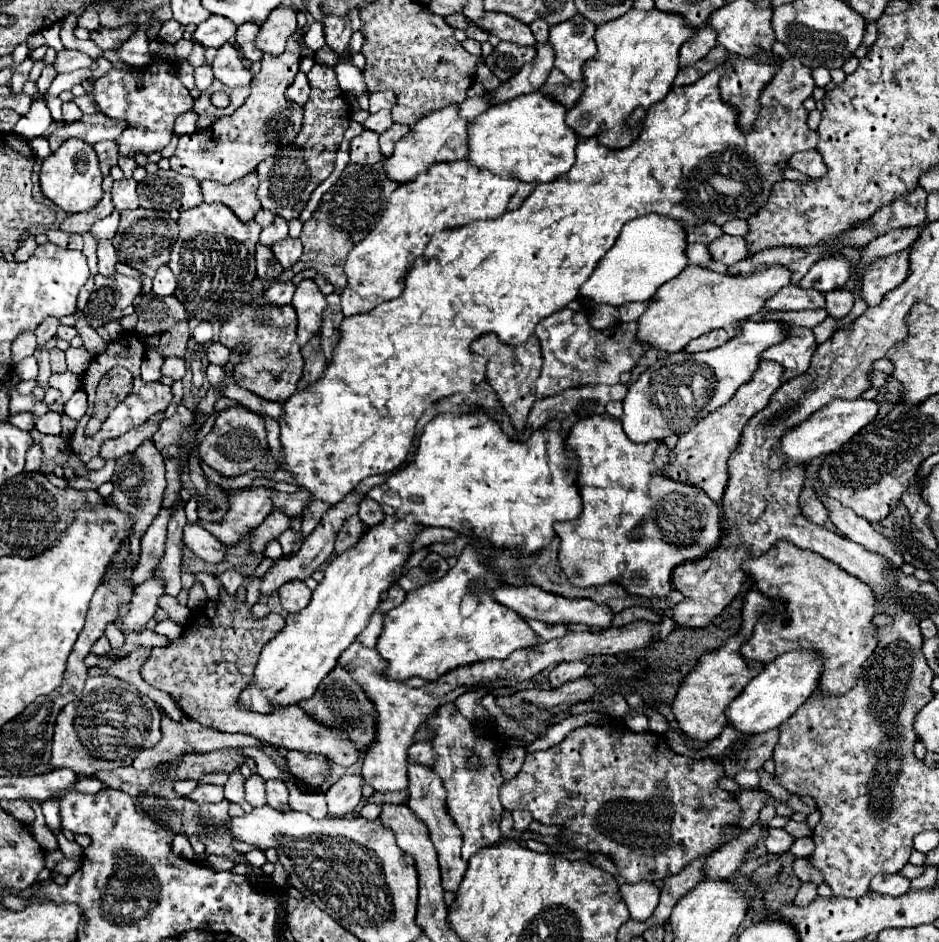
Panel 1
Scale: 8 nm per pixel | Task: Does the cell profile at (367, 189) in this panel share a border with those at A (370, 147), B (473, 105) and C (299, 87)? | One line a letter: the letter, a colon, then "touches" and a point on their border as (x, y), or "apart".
A: touches (365, 165)
B: touches (387, 175)
C: apart

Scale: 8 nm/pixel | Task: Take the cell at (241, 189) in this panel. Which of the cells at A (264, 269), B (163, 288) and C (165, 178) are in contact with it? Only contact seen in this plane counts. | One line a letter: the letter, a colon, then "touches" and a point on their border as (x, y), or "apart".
A: apart
B: apart
C: touches (201, 192)

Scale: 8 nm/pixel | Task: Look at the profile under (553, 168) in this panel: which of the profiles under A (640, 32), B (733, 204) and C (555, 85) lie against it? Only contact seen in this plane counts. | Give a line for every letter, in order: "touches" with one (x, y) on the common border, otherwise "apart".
A: touches (570, 127)
B: touches (565, 171)
C: touches (553, 99)

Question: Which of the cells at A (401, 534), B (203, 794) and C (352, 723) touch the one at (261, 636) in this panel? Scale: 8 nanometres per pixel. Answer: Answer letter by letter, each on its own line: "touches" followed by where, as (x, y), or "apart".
A: touches (252, 678)
B: apart
C: touches (331, 727)

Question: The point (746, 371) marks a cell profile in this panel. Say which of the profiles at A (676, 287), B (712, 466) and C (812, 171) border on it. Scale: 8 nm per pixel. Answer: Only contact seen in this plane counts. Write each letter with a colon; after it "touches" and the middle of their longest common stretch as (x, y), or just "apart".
A: touches (672, 353)
B: touches (724, 404)
C: apart

